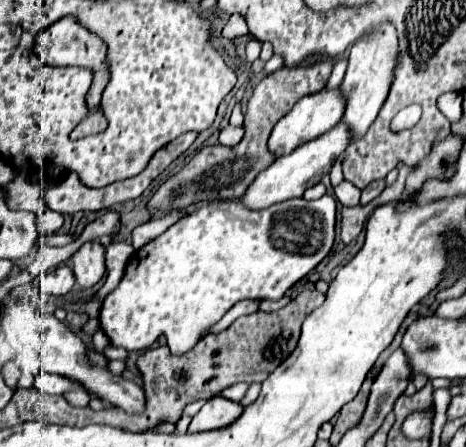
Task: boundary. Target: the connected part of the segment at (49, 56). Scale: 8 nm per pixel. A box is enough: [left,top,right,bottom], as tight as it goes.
[33,16,109,92]

